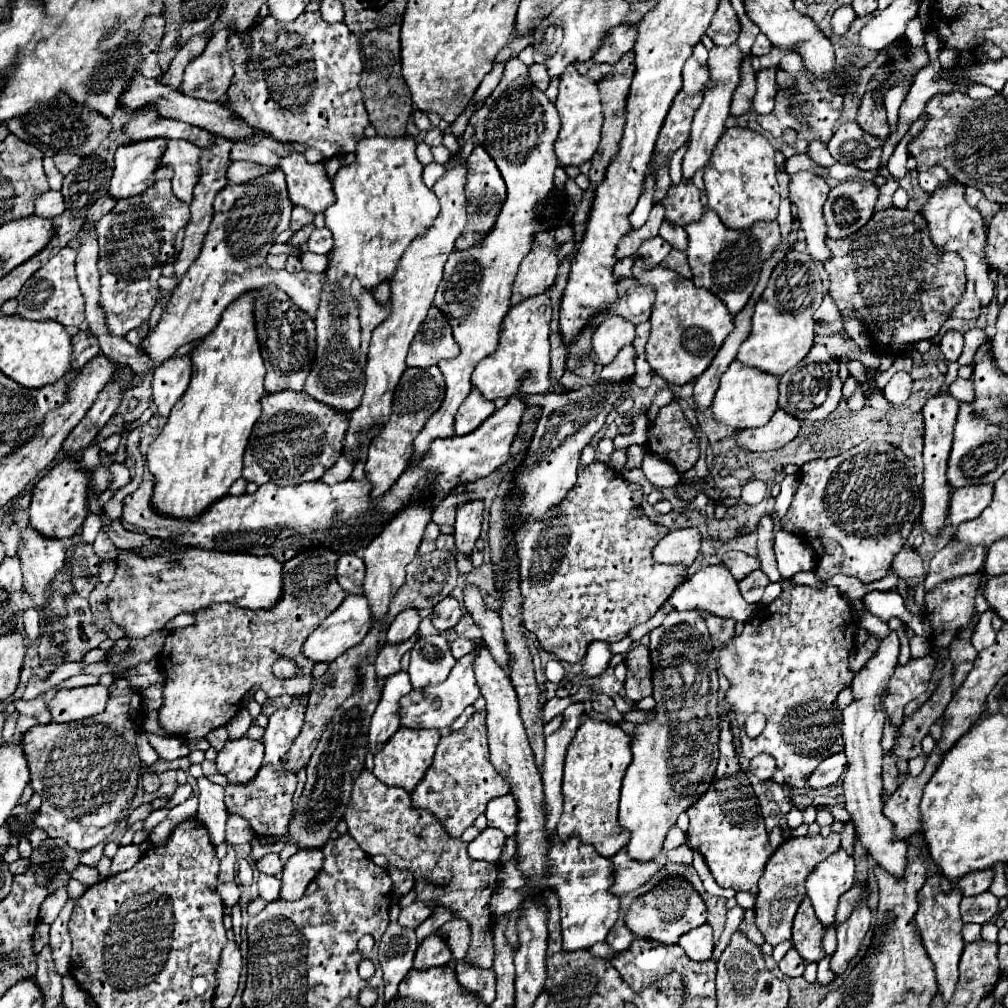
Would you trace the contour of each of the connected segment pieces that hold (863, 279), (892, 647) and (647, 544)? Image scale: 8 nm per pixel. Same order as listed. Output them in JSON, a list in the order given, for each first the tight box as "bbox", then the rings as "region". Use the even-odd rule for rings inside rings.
[{"bbox":[823,207,967,355],"region":[[[895,207],[877,211],[873,213],[871,221],[863,229],[859,229],[859,233],[853,233],[851,237],[837,241],[825,239],[825,245],[831,251],[831,259],[827,259],[823,265],[829,273],[829,295],[833,303],[837,305],[843,317],[855,315],[859,317],[859,321],[875,325],[881,333],[871,335],[871,345],[887,355],[903,355],[915,343],[933,339],[963,297],[967,281],[963,259],[957,253],[943,253],[933,245],[927,221],[921,213]]]},{"bbox":[843,631,907,877],"region":[[[891,631],[877,649],[877,653],[867,661],[867,665],[855,675],[853,679],[853,693],[857,701],[843,709],[843,739],[845,739],[845,755],[847,755],[847,773],[843,777],[845,789],[845,809],[851,813],[851,821],[857,829],[857,839],[869,851],[869,855],[883,865],[891,875],[901,877],[907,867],[907,843],[893,839],[891,821],[883,815],[883,781],[881,781],[881,761],[883,761],[883,747],[881,747],[881,731],[885,723],[885,713],[881,707],[881,695],[895,671],[899,657],[899,637]]]},{"bbox":[515,461,687,665],"region":[[[603,461],[581,465],[575,487],[561,503],[561,517],[557,515],[557,507],[543,519],[527,517],[523,531],[515,541],[517,555],[521,559],[519,585],[523,595],[523,625],[535,633],[543,651],[573,665],[585,657],[591,641],[599,639],[617,643],[627,637],[633,627],[649,621],[671,597],[675,587],[687,579],[687,569],[679,565],[663,565],[653,559],[653,547],[669,533],[669,529],[651,523],[647,515],[633,515],[633,509],[643,503],[643,487],[623,479]]]}]

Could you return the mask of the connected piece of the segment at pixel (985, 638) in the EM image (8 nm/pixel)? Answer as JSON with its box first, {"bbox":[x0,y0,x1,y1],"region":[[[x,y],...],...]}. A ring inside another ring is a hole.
{"bbox":[971,615,995,651],"region":[[[983,615],[981,621],[977,623],[977,629],[975,629],[975,633],[973,633],[971,643],[973,643],[973,647],[975,647],[977,651],[983,651],[985,647],[989,647],[989,645],[995,643],[995,631],[993,631],[993,627],[991,627],[991,617],[989,617],[989,615]]]}

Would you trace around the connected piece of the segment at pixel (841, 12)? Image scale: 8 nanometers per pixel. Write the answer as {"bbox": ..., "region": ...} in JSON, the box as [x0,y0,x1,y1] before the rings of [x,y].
{"bbox":[831,5,855,35],"region":[[[843,5],[843,7],[839,7],[839,9],[835,11],[833,19],[831,19],[833,33],[843,35],[843,33],[851,27],[853,19],[855,19],[855,11],[853,11],[853,7],[851,7],[851,5]]]}

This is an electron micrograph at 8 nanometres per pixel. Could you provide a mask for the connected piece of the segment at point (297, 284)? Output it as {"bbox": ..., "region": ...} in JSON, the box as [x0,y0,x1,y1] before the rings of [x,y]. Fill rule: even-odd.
{"bbox":[275,271,327,317],"region":[[[275,271],[277,273],[277,287],[281,287],[305,313],[311,317],[317,311],[319,305],[319,293],[323,289],[323,281],[327,281],[325,273],[287,273],[287,271]]]}

